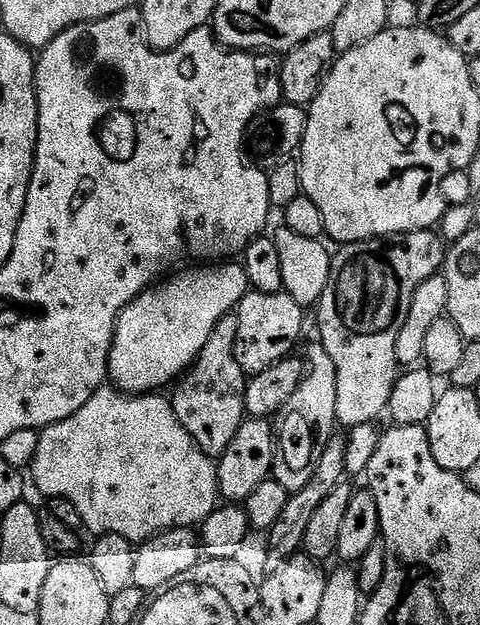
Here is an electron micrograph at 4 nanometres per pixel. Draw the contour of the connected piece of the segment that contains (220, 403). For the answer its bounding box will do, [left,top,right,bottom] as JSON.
[170,312,248,460]

